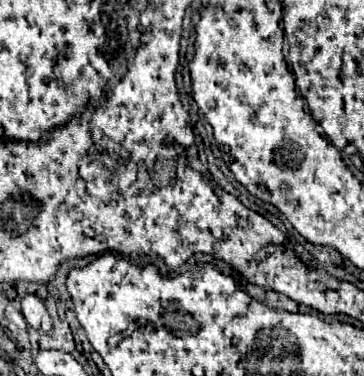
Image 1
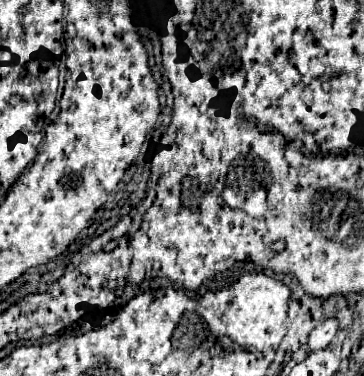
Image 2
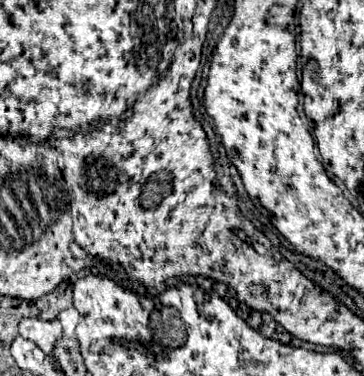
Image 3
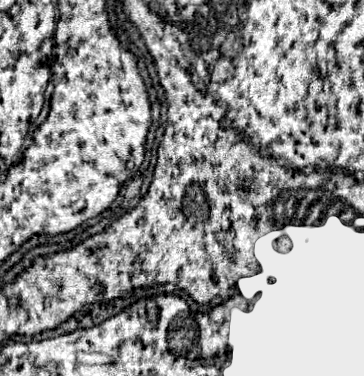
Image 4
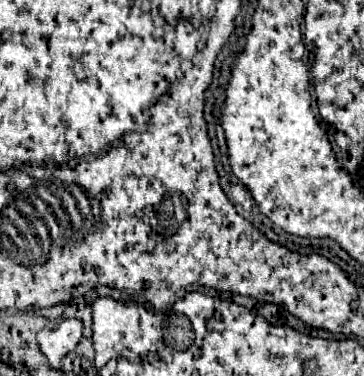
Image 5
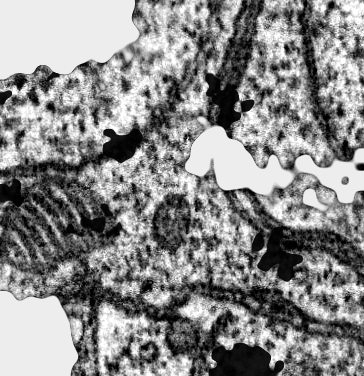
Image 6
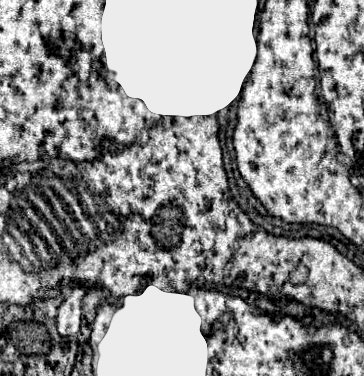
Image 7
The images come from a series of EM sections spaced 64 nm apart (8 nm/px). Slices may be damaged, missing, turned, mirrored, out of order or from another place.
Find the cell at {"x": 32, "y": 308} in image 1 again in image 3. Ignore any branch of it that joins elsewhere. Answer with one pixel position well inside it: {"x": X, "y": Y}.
{"x": 45, "y": 333}

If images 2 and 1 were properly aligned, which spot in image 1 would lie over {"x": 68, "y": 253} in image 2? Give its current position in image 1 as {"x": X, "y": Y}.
{"x": 293, "y": 229}

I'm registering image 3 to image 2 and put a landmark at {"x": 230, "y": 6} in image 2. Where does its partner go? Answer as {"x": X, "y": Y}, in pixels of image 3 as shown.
{"x": 144, "y": 4}

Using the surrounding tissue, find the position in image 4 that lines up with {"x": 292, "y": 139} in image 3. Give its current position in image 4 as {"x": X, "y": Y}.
{"x": 59, "y": 137}

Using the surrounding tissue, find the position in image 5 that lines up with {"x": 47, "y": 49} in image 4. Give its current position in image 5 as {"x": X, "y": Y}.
{"x": 310, "y": 49}

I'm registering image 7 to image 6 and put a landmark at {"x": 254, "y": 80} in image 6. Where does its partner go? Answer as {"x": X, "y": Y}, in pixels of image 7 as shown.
{"x": 255, "y": 76}

